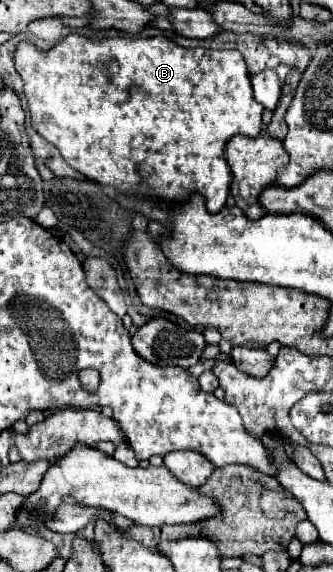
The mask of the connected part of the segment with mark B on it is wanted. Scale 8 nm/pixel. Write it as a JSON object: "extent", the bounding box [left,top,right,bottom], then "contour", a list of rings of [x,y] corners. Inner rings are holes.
{"extent":[16,34,264,212],"contour":[[[78,34],[66,36],[60,44],[50,48],[48,52],[36,50],[32,44],[20,42],[16,48],[16,70],[24,80],[24,94],[28,100],[28,110],[32,118],[32,128],[46,138],[50,144],[54,144],[62,158],[80,174],[86,178],[92,178],[100,184],[106,186],[126,186],[138,194],[144,196],[154,196],[162,198],[164,202],[176,202],[186,198],[192,192],[200,192],[206,198],[206,208],[210,212],[220,212],[226,204],[226,198],[230,194],[230,184],[232,184],[232,170],[228,162],[224,160],[224,146],[226,142],[236,136],[236,134],[246,134],[246,136],[260,136],[262,134],[262,110],[264,106],[258,104],[252,96],[252,86],[250,86],[250,74],[246,68],[246,60],[238,50],[210,50],[201,46],[194,48],[184,48],[174,44],[166,36],[154,36],[154,38],[133,38],[115,37],[106,40],[92,40],[84,38]]]}

